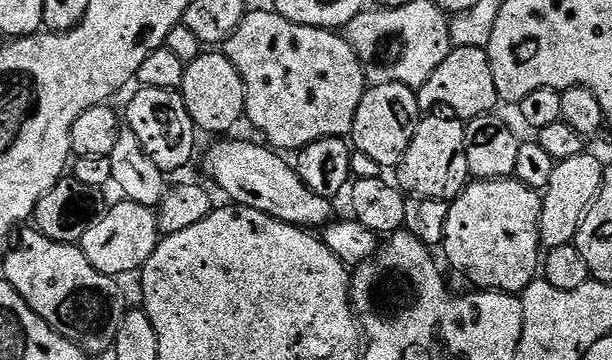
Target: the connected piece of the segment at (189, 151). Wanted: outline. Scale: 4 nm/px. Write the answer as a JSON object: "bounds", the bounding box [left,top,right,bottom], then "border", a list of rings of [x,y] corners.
{"bounds":[125,87,197,173],"border":[[[139,87],[136,95],[127,103],[125,111],[126,126],[137,133],[145,153],[164,173],[179,171],[191,163],[195,155],[195,135],[197,128],[193,117],[189,117],[189,109],[185,109],[185,101],[179,91],[169,89],[153,89],[152,87]]]}

